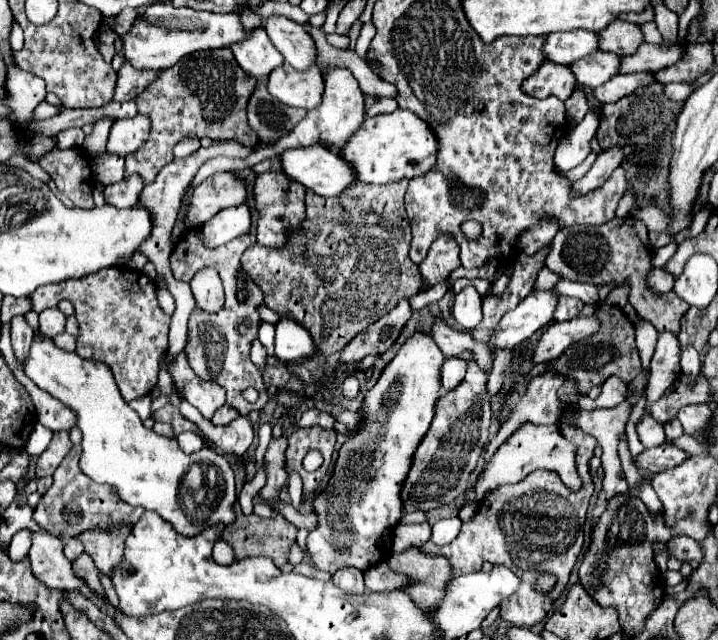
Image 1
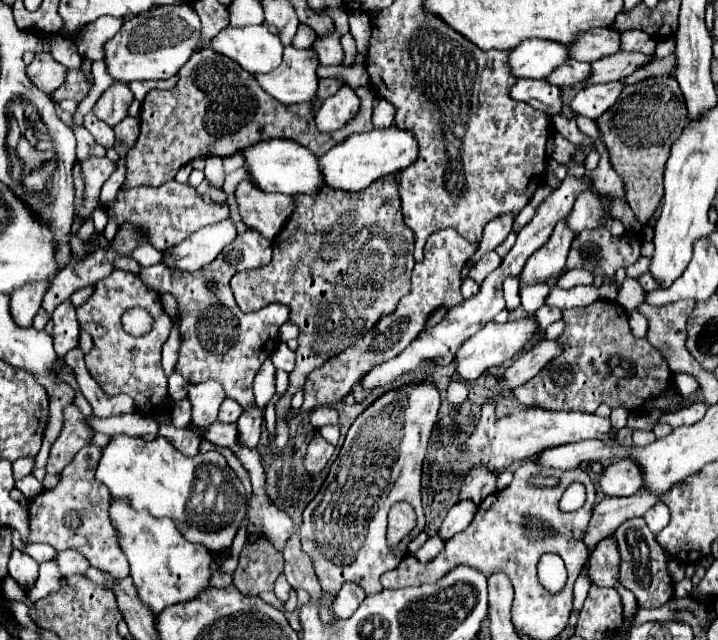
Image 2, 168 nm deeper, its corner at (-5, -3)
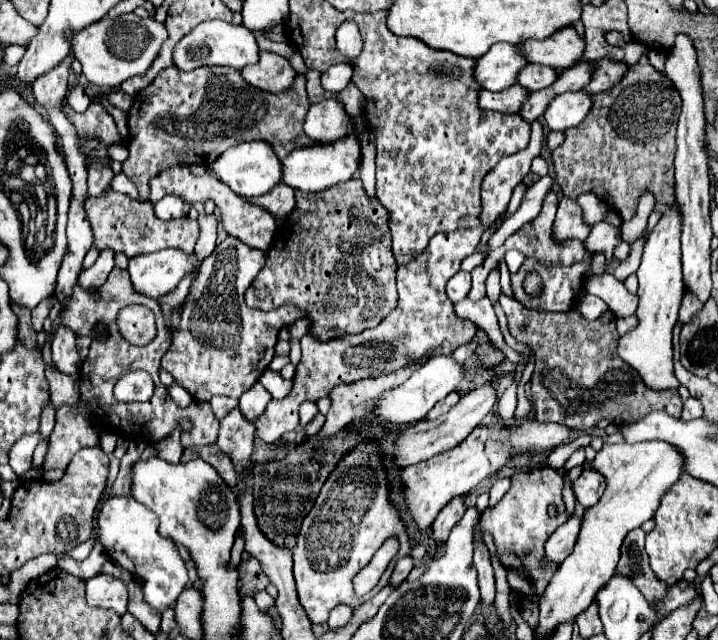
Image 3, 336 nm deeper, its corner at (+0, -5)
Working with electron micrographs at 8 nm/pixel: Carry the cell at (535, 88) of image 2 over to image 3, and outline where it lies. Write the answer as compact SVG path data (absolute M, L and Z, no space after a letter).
M513 84L501 92L481 90L477 102L479 102L481 110L495 110L495 112L513 114L519 110L519 104L523 104L525 98L527 98L527 90L519 88L519 84Z

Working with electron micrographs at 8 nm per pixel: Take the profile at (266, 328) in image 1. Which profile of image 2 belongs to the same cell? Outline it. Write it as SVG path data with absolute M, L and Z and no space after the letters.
M284 342L278 344L278 350L274 350L270 358L272 358L272 362L274 362L276 368L282 368L286 372L290 372L292 366L294 366L294 352Z

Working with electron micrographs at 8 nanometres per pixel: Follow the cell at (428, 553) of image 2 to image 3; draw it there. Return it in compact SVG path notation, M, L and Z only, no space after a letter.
M411 556L401 558L401 560L395 564L395 568L393 568L393 574L391 574L391 578L389 578L389 586L399 586L399 584L409 576L411 570L413 570L413 558L411 558Z

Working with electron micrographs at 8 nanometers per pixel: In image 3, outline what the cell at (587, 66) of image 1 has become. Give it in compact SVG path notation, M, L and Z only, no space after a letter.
M527 64L519 70L517 74L517 84L523 86L525 90L533 92L533 90L541 90L541 88L547 88L555 82L557 74L553 68L547 68L547 66L541 66L541 64Z

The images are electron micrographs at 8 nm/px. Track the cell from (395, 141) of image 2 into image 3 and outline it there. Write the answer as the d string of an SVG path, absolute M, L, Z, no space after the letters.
M357 138L337 140L335 144L311 144L293 150L289 156L281 160L281 182L291 186L293 190L323 192L331 188L331 184L351 180L359 170L359 162L361 162L361 148Z

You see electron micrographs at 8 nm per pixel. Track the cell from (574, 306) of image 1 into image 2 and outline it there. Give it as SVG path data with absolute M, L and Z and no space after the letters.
M542 306L542 308L536 312L536 318L538 318L538 322L540 322L540 328L544 330L544 328L546 328L546 326L550 326L552 322L562 320L562 310L560 310L560 308Z

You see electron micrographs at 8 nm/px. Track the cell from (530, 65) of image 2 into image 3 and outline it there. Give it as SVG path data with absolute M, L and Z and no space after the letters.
M493 44L489 52L485 52L473 66L473 76L481 88L499 92L507 86L515 84L515 76L519 68L523 68L525 60L519 56L519 46L513 44Z

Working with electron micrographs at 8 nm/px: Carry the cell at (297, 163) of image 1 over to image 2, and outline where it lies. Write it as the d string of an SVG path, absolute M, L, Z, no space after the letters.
M268 140L260 142L260 146L250 146L244 150L246 168L250 170L252 182L264 192L280 192L280 194L318 194L322 186L326 186L324 172L320 168L318 156L314 156L308 148L300 146L292 140Z

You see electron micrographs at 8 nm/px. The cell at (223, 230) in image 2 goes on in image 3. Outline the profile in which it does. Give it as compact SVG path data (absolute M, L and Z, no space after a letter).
M175 250L135 256L135 260L129 260L133 290L141 296L157 300L171 292L195 264L199 264L195 254L183 256L183 252Z

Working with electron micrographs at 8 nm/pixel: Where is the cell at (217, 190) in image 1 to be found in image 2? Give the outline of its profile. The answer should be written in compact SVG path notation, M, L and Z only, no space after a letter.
M176 180L166 182L162 186L138 186L132 190L120 190L120 198L116 202L116 220L120 226L124 222L136 222L142 230L148 230L148 240L160 252L170 248L172 244L180 244L190 234L200 230L202 226L220 222L230 216L230 206L226 202L204 202L194 186L180 184Z

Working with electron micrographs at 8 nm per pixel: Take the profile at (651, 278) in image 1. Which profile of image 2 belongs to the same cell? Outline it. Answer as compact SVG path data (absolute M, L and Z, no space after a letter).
M626 278L620 292L618 292L618 298L616 302L620 302L628 312L636 310L642 302L646 300L646 292L644 288L640 286L640 282L636 278Z

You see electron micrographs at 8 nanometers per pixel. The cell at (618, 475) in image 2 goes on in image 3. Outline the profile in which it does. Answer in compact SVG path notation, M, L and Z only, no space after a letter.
M585 468L581 472L581 476L577 480L573 480L571 488L573 488L575 500L583 508L589 508L589 506L595 506L599 502L599 498L603 496L605 480L603 480L603 476L599 476L599 472L595 472L591 468Z

